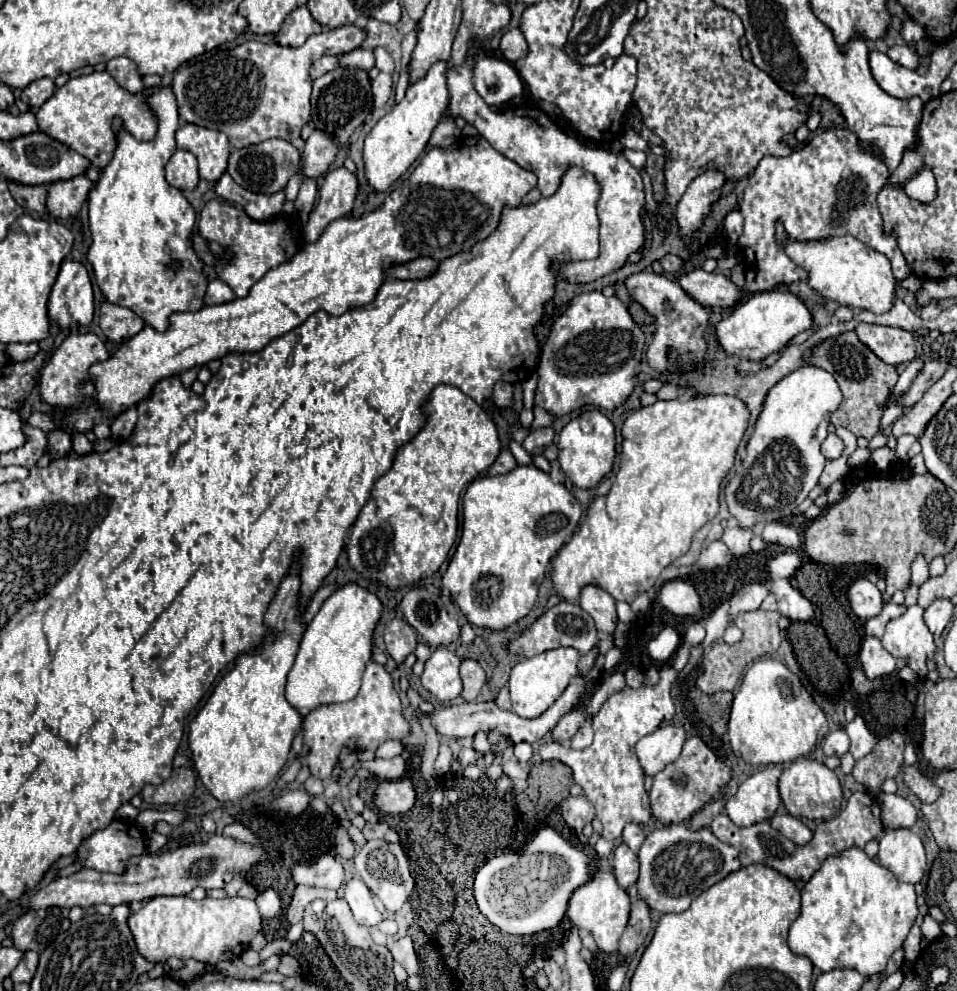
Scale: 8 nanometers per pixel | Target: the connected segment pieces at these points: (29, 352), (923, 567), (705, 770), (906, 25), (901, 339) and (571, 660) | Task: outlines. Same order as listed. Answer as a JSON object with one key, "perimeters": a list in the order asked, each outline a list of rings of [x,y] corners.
{"perimeters":[[[[32,342],[32,344],[8,344],[8,348],[6,348],[6,356],[12,362],[26,362],[28,358],[34,358],[38,352],[40,352],[38,342]]],[[[918,556],[912,562],[912,584],[922,584],[928,580],[928,562],[924,560],[924,556]]],[[[692,736],[684,742],[682,754],[678,760],[670,762],[662,772],[654,776],[652,790],[650,790],[650,806],[654,818],[668,826],[688,822],[706,802],[710,802],[718,792],[726,788],[732,778],[730,766],[726,766],[698,736]]],[[[904,20],[900,30],[906,42],[918,42],[926,36],[925,30],[922,30],[922,26],[916,24],[914,20]]],[[[858,324],[856,334],[860,342],[866,344],[886,364],[906,364],[916,356],[916,340],[914,334],[908,330],[876,324]]],[[[556,648],[556,650],[546,650],[538,656],[532,658],[522,658],[512,670],[510,670],[510,700],[512,700],[512,710],[522,716],[522,718],[536,718],[542,712],[546,712],[566,690],[570,680],[578,674],[578,664],[580,654],[572,648]]]]}

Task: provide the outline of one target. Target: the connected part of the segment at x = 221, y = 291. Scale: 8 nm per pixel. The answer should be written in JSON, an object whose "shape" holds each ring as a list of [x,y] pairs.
{"shape":[[[216,278],[208,284],[208,290],[204,294],[204,304],[224,304],[230,300],[234,300],[234,292],[230,290],[230,286],[226,282]]]}

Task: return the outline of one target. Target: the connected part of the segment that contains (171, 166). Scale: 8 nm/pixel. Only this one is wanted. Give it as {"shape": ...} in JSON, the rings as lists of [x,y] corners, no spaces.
{"shape":[[[178,148],[166,164],[166,180],[178,190],[194,190],[198,186],[198,162],[188,150]]]}

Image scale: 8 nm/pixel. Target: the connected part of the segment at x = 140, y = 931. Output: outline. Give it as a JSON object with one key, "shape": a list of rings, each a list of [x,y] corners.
{"shape":[[[186,896],[152,898],[138,910],[128,926],[134,934],[138,952],[148,962],[166,962],[170,956],[180,960],[194,958],[204,964],[218,964],[226,958],[238,958],[250,940],[260,932],[262,918],[254,900],[248,898],[204,898],[192,900]]]}

